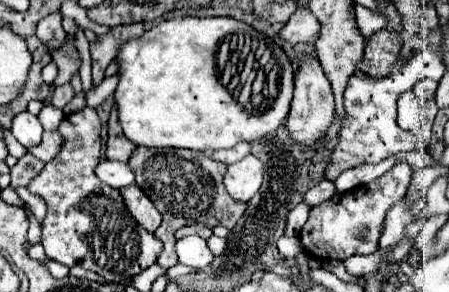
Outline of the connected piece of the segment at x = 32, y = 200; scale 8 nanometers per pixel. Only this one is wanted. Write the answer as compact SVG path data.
M20 187L17 189L17 194L27 204L29 204L36 219L41 223L47 213L47 205L41 197L37 197L28 191L26 187Z

